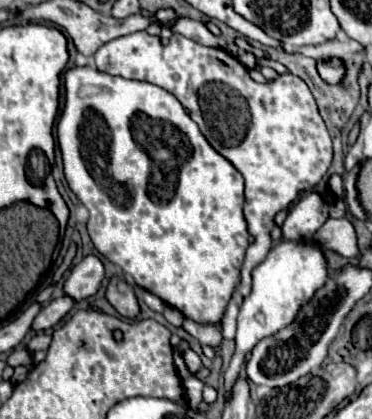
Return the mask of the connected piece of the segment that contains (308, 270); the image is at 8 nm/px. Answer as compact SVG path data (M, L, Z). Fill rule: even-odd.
M283 240L281 244L271 248L267 258L253 270L253 290L243 300L243 306L237 316L237 336L235 336L237 352L223 376L223 400L231 398L231 390L243 368L245 354L265 336L271 336L283 326L291 324L299 308L307 304L325 282L327 282L325 258L323 258L321 248L315 242Z

